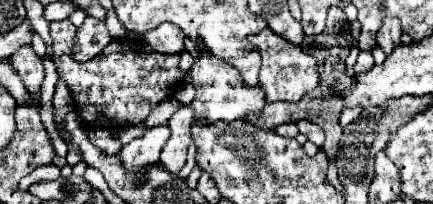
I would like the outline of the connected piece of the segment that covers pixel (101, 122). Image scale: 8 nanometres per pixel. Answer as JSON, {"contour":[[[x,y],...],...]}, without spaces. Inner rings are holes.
{"contour":[[[68,19],[50,23],[50,37],[58,77],[68,83],[76,111],[88,125],[108,129],[118,129],[122,125],[140,125],[160,101],[172,97],[178,87],[186,83],[188,73],[178,67],[180,55],[156,53],[148,49],[146,43],[130,47],[108,45],[106,49],[110,49],[110,53],[80,63],[72,57],[72,45],[76,45],[76,27]]]}

